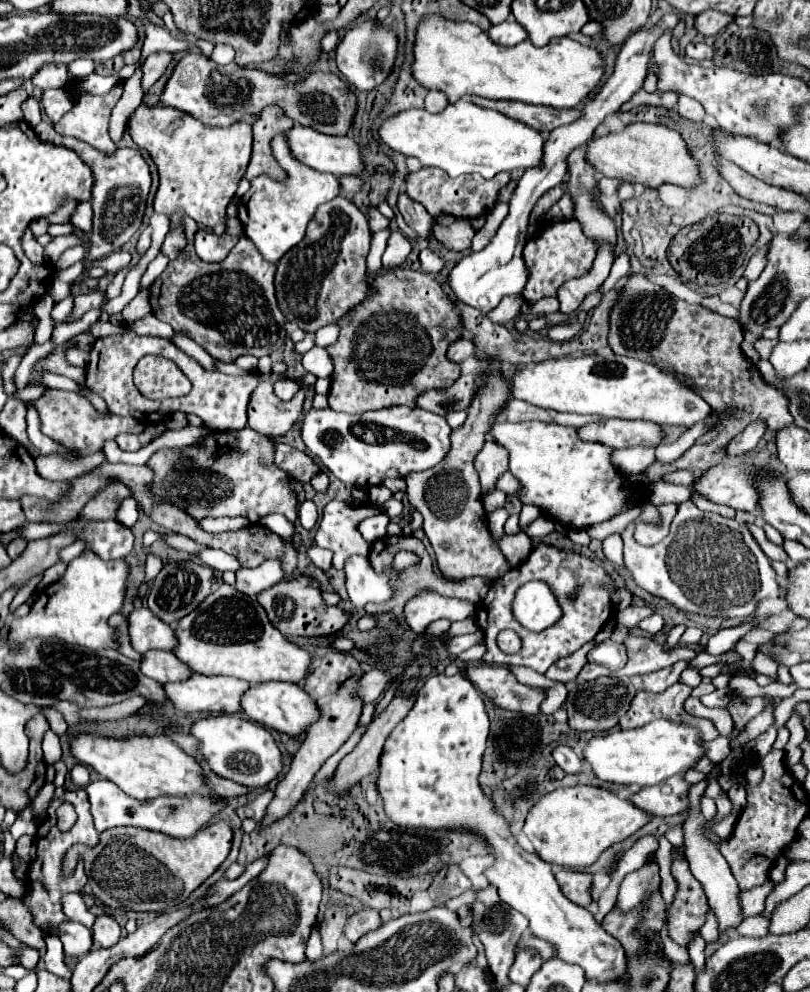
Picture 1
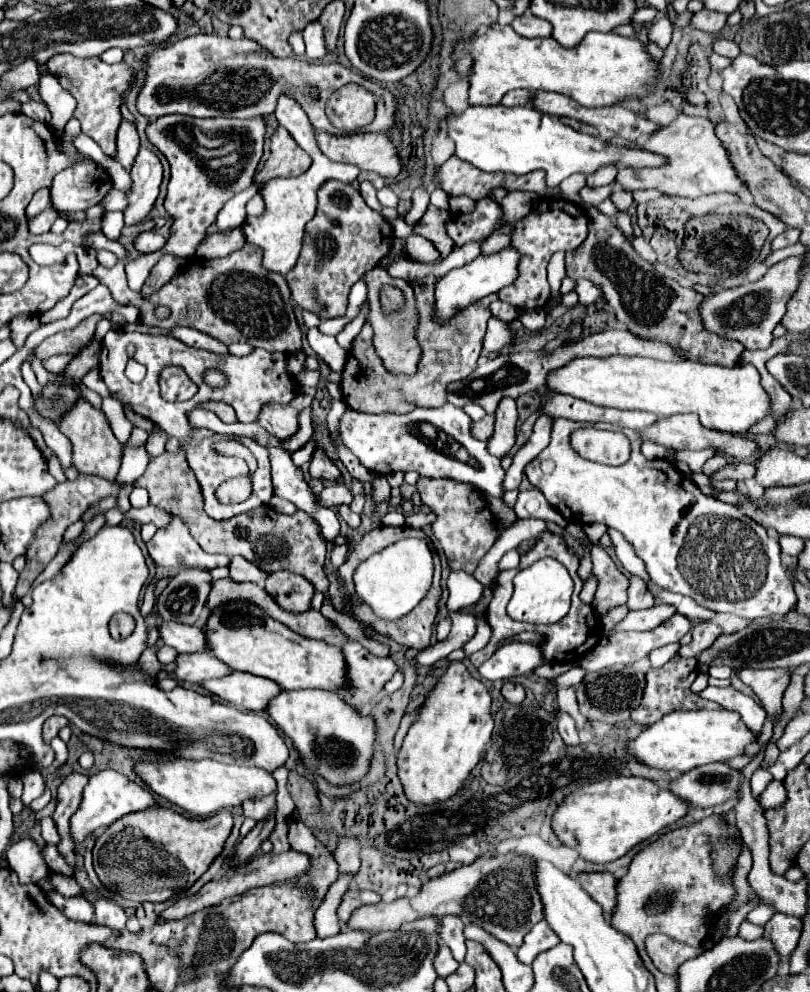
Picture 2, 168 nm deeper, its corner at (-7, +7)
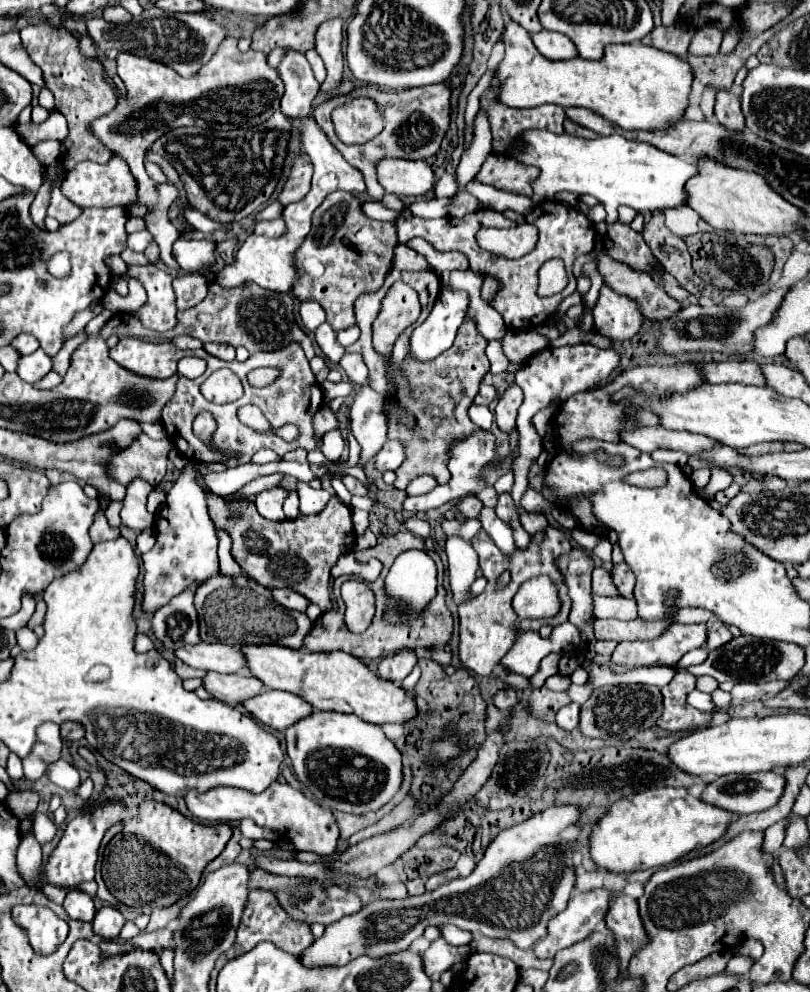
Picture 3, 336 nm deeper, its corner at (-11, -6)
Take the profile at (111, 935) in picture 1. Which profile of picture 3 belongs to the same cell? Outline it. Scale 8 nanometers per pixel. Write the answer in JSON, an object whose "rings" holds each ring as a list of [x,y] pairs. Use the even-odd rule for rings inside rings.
{"rings":[[[110,905],[100,907],[92,919],[92,931],[104,939],[116,939],[122,925],[124,925],[122,913]]]}

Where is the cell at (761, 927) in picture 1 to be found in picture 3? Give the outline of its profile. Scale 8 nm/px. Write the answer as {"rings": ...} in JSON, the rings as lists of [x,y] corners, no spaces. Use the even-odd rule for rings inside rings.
{"rings":[[[732,957],[730,961],[728,961],[728,965],[726,965],[726,969],[724,969],[724,973],[728,973],[728,975],[744,975],[746,971],[750,971],[750,961],[746,959],[746,957]]]}

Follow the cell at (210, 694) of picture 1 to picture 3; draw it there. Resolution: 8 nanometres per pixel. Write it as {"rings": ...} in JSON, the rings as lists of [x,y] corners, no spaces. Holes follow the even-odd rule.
{"rings":[[[266,689],[264,693],[246,701],[244,707],[260,723],[264,723],[276,731],[284,731],[284,729],[288,729],[288,725],[292,725],[304,717],[310,717],[314,713],[312,705],[308,705],[308,701],[296,697],[294,693],[270,691],[270,689]]]}

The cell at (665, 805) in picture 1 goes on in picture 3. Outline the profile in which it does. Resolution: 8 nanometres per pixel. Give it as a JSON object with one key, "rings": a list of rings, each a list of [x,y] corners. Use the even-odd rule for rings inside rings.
{"rings":[[[766,771],[766,773],[752,773],[752,775],[744,775],[744,773],[730,773],[724,777],[718,777],[716,781],[712,781],[706,791],[702,793],[702,801],[718,805],[722,809],[728,809],[732,813],[756,813],[756,811],[766,811],[770,807],[774,807],[778,803],[778,799],[782,797],[786,787],[786,779],[782,773],[776,771]]]}

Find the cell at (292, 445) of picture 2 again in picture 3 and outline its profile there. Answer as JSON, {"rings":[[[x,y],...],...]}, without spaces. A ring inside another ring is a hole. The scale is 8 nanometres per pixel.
{"rings":[[[324,405],[316,415],[314,415],[314,429],[316,429],[316,435],[322,437],[324,433],[332,431],[332,429],[338,429],[338,415],[336,411],[332,411],[328,405]]]}

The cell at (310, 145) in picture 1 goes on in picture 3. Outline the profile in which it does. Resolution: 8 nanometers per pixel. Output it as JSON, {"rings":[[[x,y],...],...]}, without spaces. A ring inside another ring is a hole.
{"rings":[[[384,159],[378,163],[378,181],[386,193],[398,197],[424,197],[436,185],[436,175],[426,161]]]}

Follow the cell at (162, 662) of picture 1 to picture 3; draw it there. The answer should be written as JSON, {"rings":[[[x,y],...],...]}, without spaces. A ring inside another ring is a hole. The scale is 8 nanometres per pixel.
{"rings":[[[208,673],[204,677],[204,687],[222,703],[228,705],[242,705],[250,697],[260,695],[266,687],[256,677],[248,677],[242,673],[236,675],[222,675],[222,673]]]}

